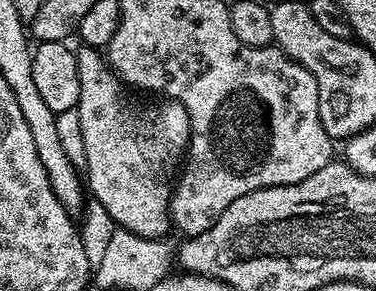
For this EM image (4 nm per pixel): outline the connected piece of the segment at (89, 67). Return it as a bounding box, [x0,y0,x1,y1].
[77,46,190,239]

